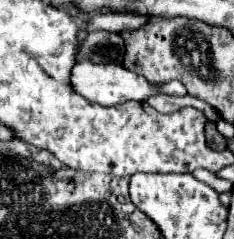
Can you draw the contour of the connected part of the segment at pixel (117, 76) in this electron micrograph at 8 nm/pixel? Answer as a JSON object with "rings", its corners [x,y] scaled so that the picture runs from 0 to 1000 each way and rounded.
{"rings":[[[333,255],[308,289],[308,364],[325,389],[359,397],[376,423],[393,431],[427,431],[444,448],[470,439],[504,439],[504,431],[538,431],[538,423],[624,423],[658,397],[744,397],[744,406],[786,406],[803,389],[735,389],[735,381],[795,381],[795,364],[769,339],[735,339],[735,347],[692,347],[692,356],[658,356],[632,347],[607,314],[581,314],[564,297],[547,297],[521,272],[496,264],[453,264],[453,272],[410,272],[393,255]]]}

